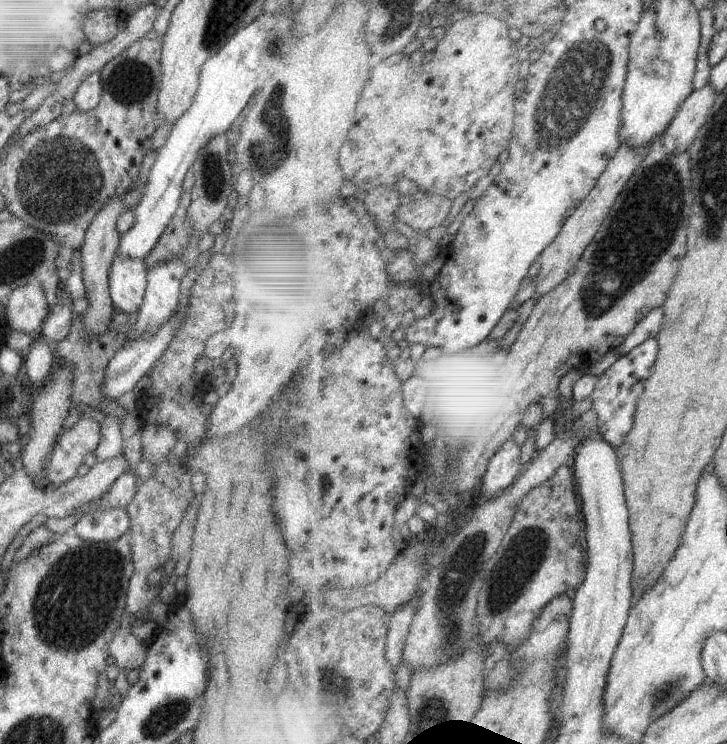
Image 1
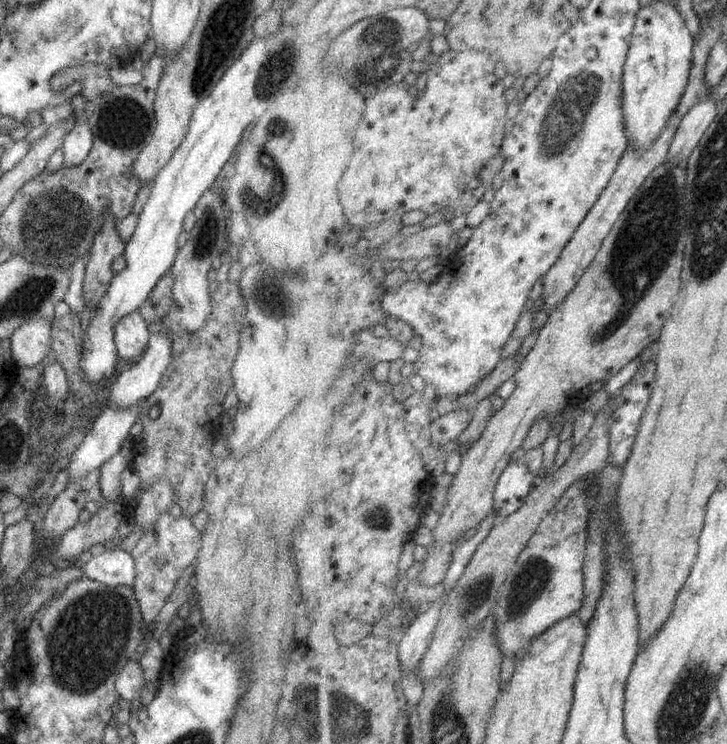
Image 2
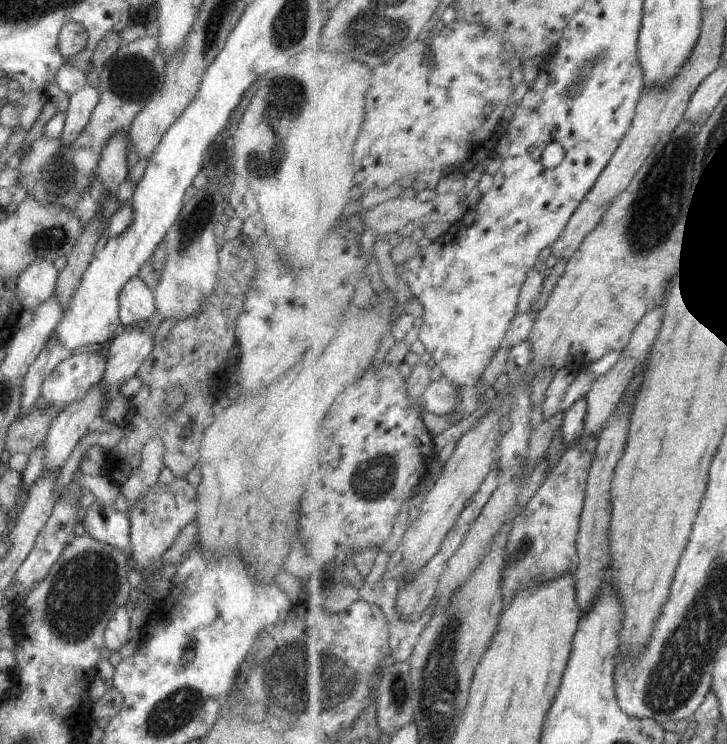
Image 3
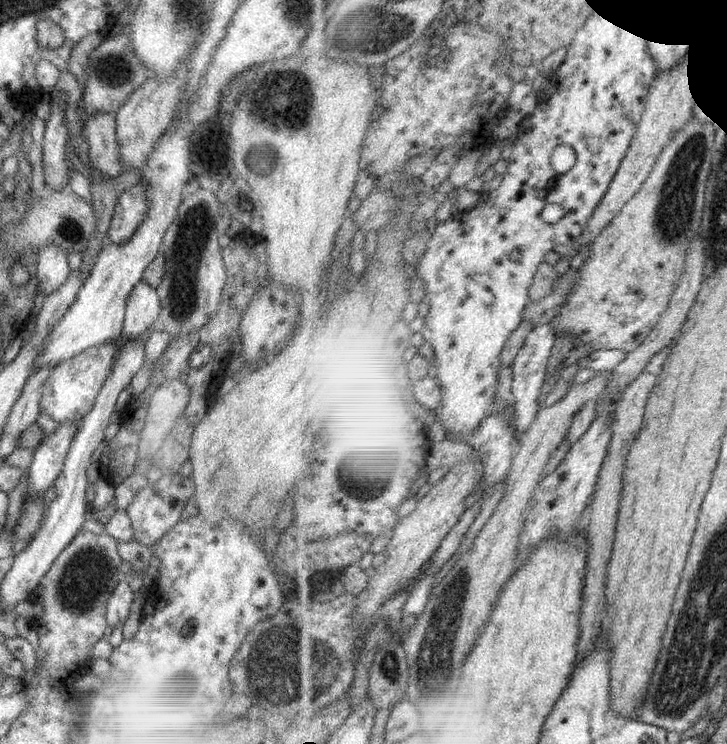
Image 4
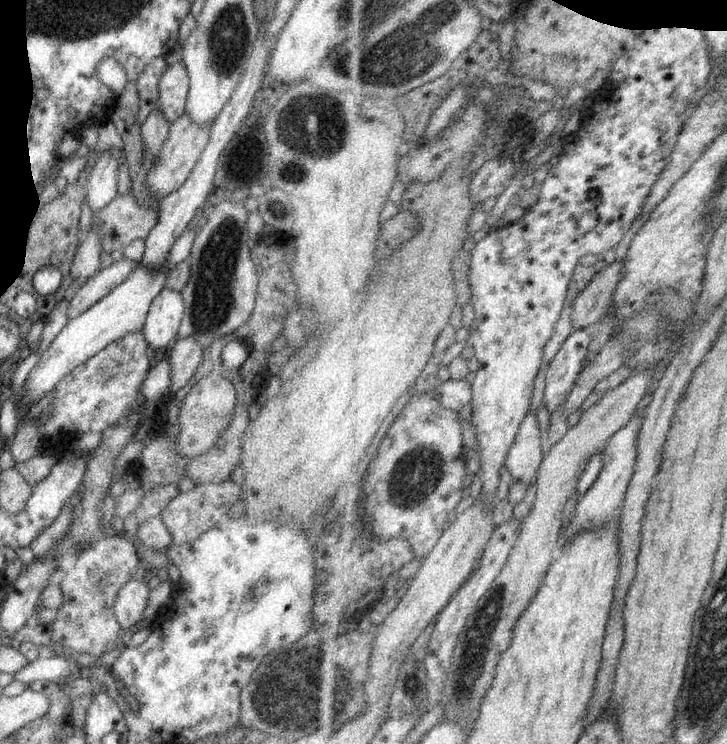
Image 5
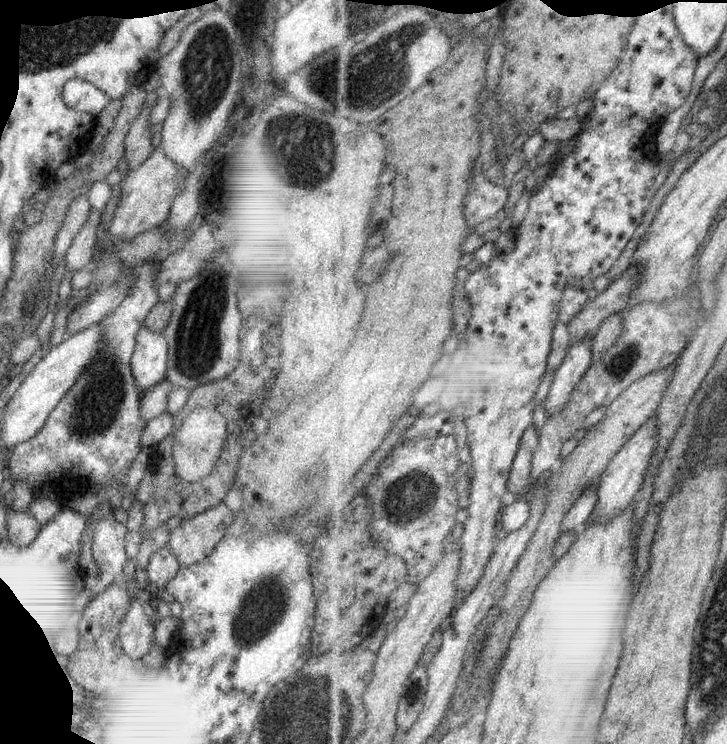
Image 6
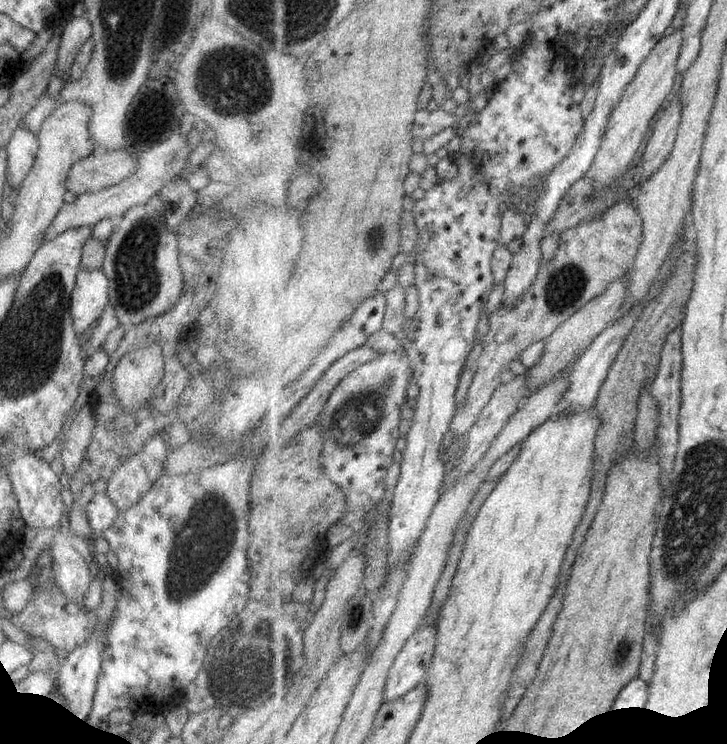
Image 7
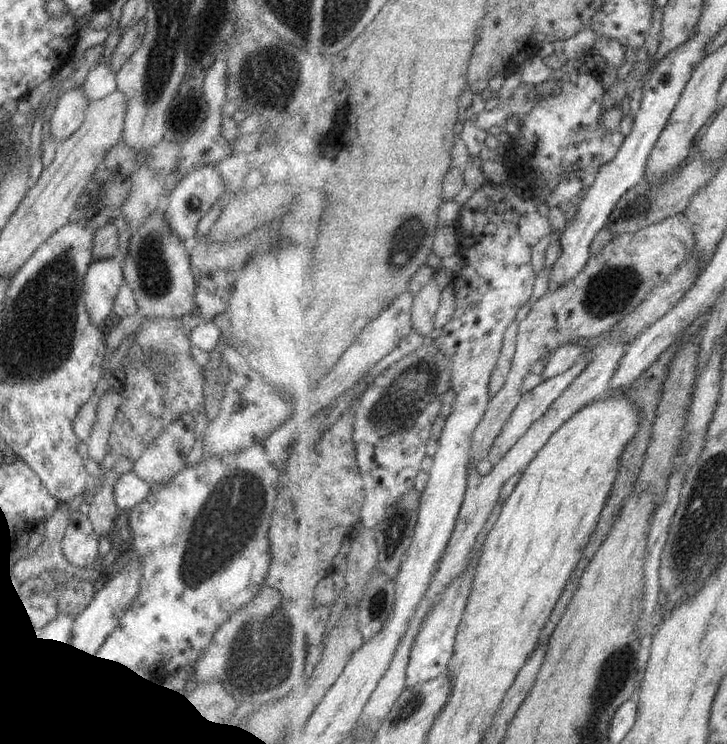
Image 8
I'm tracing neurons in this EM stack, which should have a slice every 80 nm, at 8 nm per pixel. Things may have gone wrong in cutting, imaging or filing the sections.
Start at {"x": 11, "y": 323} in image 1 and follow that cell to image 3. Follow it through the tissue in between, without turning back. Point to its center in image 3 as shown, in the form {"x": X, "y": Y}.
{"x": 36, "y": 284}

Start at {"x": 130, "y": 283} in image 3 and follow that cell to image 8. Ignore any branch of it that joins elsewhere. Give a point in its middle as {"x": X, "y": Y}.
{"x": 103, "y": 276}

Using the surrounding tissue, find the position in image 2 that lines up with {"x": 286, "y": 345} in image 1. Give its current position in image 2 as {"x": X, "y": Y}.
{"x": 286, "y": 383}

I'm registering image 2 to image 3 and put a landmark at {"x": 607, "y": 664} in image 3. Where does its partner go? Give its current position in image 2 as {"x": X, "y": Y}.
{"x": 618, "y": 691}

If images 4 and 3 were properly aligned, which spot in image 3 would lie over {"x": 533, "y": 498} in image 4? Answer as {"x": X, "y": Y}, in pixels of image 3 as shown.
{"x": 530, "y": 505}

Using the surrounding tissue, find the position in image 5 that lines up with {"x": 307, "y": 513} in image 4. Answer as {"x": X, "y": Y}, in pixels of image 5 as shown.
{"x": 352, "y": 530}

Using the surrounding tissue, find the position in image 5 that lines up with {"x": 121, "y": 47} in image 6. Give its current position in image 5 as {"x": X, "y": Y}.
{"x": 143, "y": 21}

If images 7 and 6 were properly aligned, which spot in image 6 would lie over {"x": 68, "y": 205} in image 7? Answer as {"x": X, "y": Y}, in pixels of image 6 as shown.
{"x": 130, "y": 273}

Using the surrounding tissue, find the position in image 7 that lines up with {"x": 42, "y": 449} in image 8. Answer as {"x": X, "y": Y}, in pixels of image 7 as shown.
{"x": 17, "y": 475}

